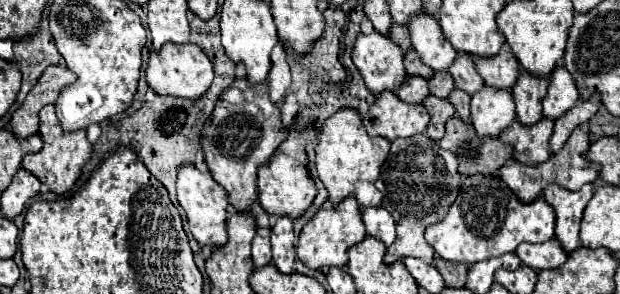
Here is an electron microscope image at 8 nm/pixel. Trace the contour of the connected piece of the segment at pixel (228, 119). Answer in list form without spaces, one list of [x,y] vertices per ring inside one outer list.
[[[235,79],[231,89],[239,91],[239,101],[217,101],[215,111],[203,129],[201,149],[211,175],[227,189],[229,203],[243,213],[257,201],[257,169],[263,163],[269,163],[285,135],[277,129],[281,125],[281,111],[269,101],[267,83],[251,87],[247,79]]]

